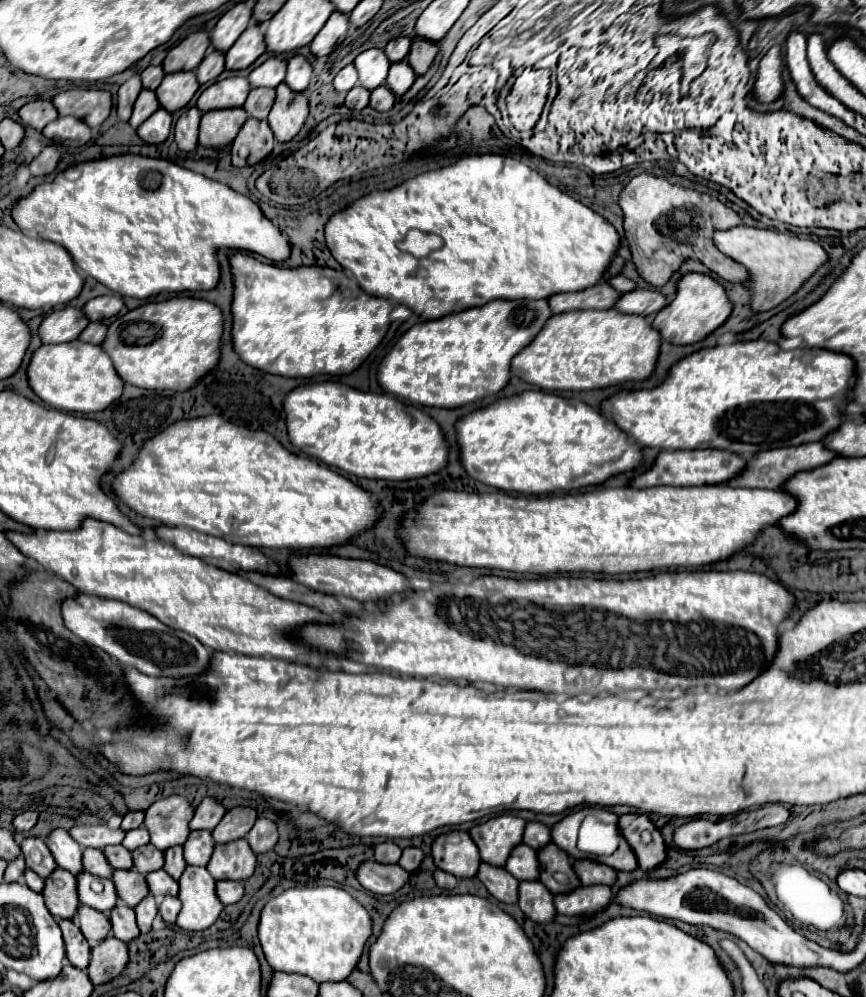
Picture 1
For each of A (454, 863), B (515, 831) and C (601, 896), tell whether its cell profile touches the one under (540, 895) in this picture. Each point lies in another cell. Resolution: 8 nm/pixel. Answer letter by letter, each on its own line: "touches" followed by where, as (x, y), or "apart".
A: apart
B: apart
C: touches (553, 904)

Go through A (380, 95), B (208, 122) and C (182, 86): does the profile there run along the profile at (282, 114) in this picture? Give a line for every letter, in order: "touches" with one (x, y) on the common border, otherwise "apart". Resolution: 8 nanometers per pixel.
A: apart
B: apart
C: apart

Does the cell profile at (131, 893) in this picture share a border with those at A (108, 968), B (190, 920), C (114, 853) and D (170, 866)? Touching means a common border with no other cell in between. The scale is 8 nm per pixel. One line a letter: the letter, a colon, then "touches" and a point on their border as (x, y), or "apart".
A: apart
B: apart
C: touches (123, 869)
D: apart

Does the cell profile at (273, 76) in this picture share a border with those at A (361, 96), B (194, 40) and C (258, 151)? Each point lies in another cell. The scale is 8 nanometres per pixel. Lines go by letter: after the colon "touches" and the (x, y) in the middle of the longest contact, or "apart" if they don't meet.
A: apart
B: apart
C: apart

